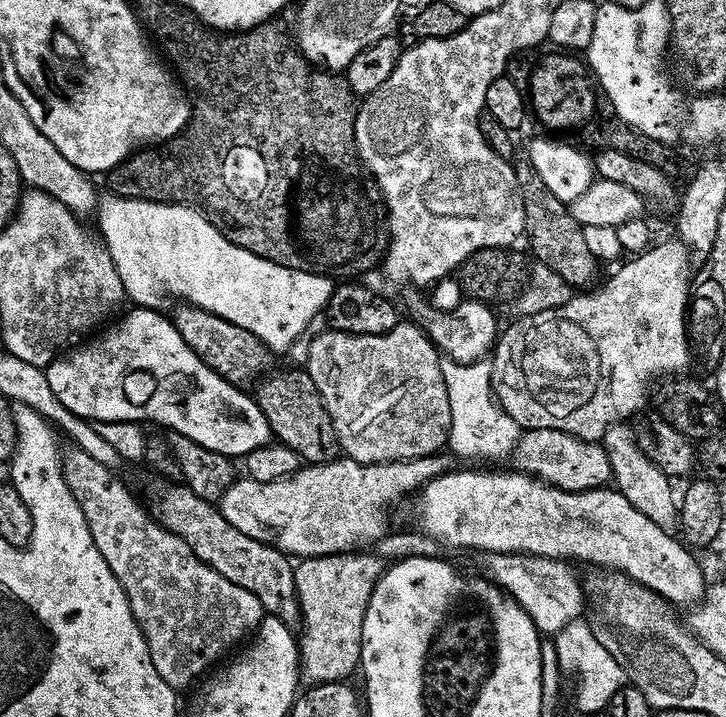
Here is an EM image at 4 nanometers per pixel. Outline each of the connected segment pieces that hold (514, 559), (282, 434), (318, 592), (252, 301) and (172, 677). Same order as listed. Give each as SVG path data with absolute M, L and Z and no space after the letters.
M489 552L483 560L483 571L492 583L518 601L541 634L557 634L568 623L581 619L580 611L586 608L586 593L581 577L576 577L571 563L545 556L527 556L521 552Z
M276 370L265 375L254 388L256 405L262 410L273 437L298 453L301 461L308 464L329 464L342 452L340 445L337 444L335 428L308 371L292 371L296 372Z
M339 554L336 556L310 556L301 559L295 565L296 573L294 574L294 582L298 590L298 602L300 603L300 619L302 621L302 629L304 628L304 637L301 635L298 640L298 647L300 649L300 671L305 681L312 684L335 684L337 682L344 682L349 679L348 675L353 671L357 671L360 662L360 643L362 642L362 622L366 618L366 608L370 602L370 594L374 590L376 581L379 580L382 573L384 573L386 564L379 556L375 554Z
M108 194L108 197L101 199L98 204L100 216L100 232L104 235L102 239L103 247L111 256L114 266L118 270L118 274L122 278L122 286L124 287L124 295L133 305L142 308L156 308L159 300L169 292L172 296L181 296L181 301L193 304L195 308L204 308L208 312L218 314L222 318L226 318L230 322L234 322L238 326L242 326L242 330L250 330L250 334L254 334L261 340L266 347L279 350L288 350L291 345L304 334L304 331L310 324L310 320L315 316L321 315L327 309L328 300L332 296L334 287L333 277L319 276L313 272L303 272L302 270L294 270L286 266L278 266L274 262L270 262L266 258L258 258L258 254L250 254L250 250L242 250L238 246L234 246L234 242L227 240L221 232L215 228L211 219L205 213L189 208L187 204L159 204L153 200L130 200L127 196L117 196Z
M79 450L67 453L62 463L64 481L86 518L94 546L118 578L144 631L154 670L171 688L190 687L211 664L219 665L235 644L243 645L255 633L266 615L262 602L250 590L234 586L230 578L222 578L218 570L206 566L182 538L153 520L149 509L112 477L113 469Z

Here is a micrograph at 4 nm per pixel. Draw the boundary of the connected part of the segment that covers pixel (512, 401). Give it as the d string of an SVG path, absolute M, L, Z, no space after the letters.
M678 238L671 239L664 240L661 244L660 241L653 243L652 247L648 248L645 252L633 255L631 258L628 258L628 261L625 259L619 265L621 268L597 292L588 292L585 296L573 294L560 308L542 310L529 316L521 315L519 317L520 320L514 321L505 332L503 329L499 333L494 345L494 351L490 356L492 392L496 396L496 401L502 406L502 410L506 410L506 414L510 414L510 418L514 418L514 422L518 422L521 429L549 428L550 430L562 430L566 434L576 436L579 440L600 442L610 425L621 418L628 418L631 412L638 411L647 400L649 403L650 392L648 396L648 387L651 386L652 379L655 376L660 376L659 378L672 378L677 374L683 373L680 371L687 366L688 356L690 357L688 326L686 323L686 313L690 299L690 276L688 272L690 249Z

